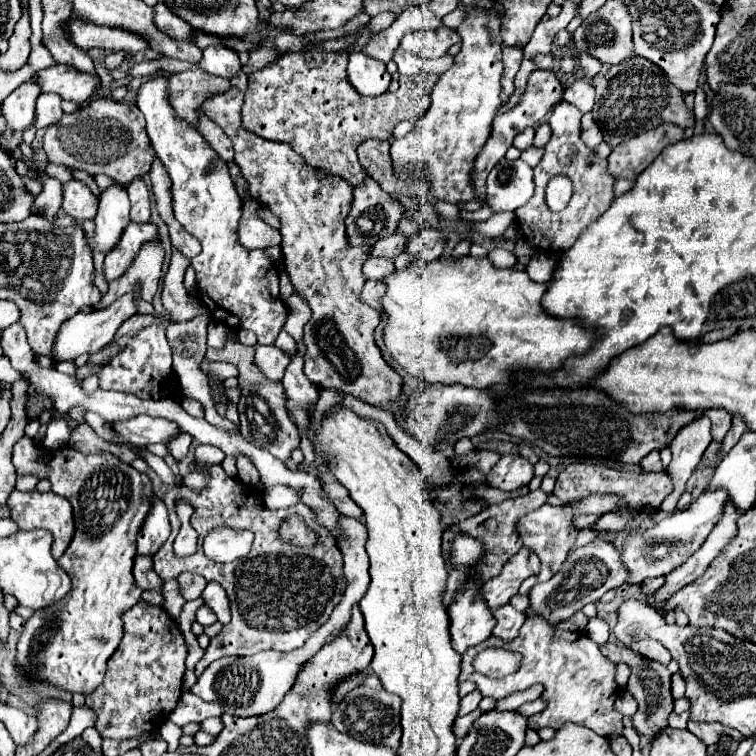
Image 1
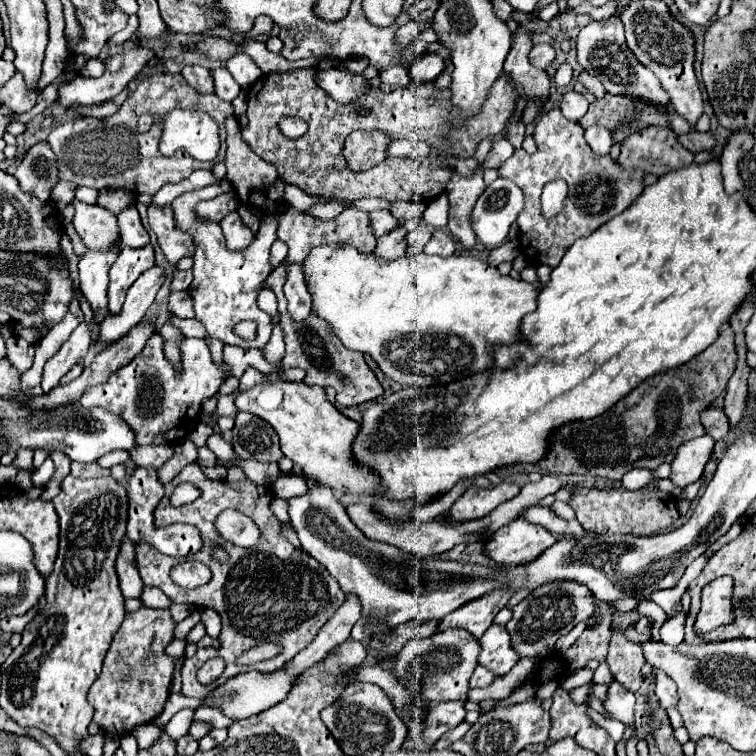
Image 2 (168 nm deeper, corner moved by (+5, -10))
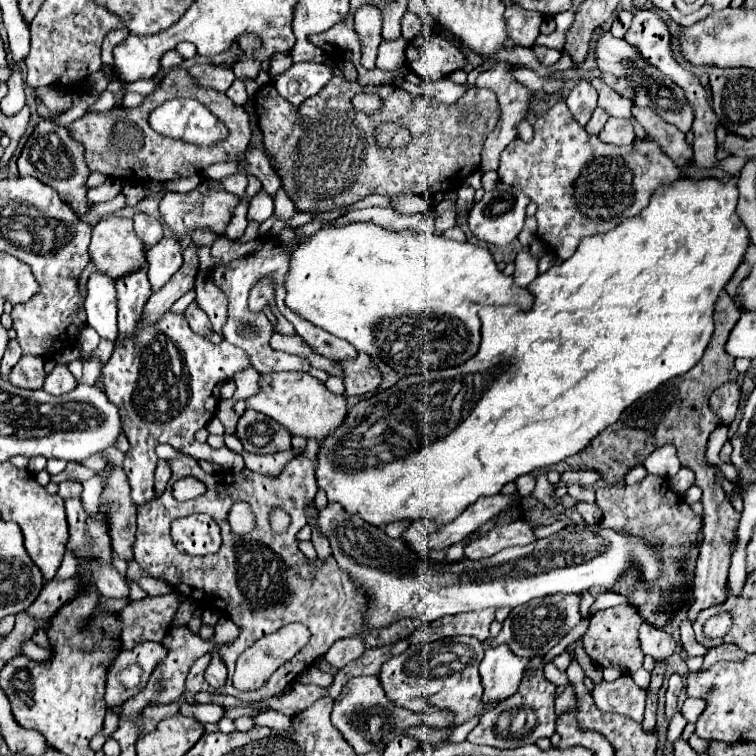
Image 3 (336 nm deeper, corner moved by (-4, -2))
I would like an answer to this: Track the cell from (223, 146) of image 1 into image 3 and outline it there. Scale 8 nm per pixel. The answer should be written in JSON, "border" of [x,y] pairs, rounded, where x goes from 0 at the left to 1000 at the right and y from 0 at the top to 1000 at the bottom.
{"border":[[[313,228],[308,231],[295,235],[291,242],[299,253],[320,261],[324,257],[328,235],[325,231]]]}

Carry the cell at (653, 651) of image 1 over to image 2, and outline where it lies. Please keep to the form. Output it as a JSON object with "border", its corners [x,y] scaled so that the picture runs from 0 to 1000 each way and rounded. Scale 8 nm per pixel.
{"border":[[[811,836],[808,849],[806,849],[803,878],[816,902],[821,902],[829,913],[843,915],[853,902],[848,892],[848,884],[853,876],[856,873],[845,852],[827,847],[827,841],[819,836]]]}

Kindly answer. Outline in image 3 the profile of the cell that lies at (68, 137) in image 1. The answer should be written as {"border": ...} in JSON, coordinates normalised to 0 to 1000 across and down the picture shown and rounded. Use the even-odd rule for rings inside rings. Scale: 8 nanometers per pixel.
{"border":[[[228,90],[217,103],[214,111],[206,116],[204,124],[193,127],[190,138],[183,143],[151,143],[143,148],[114,148],[108,156],[103,156],[93,169],[93,177],[111,190],[114,196],[114,217],[122,228],[132,228],[143,235],[164,235],[175,243],[190,243],[193,238],[209,238],[222,241],[241,233],[267,230],[270,222],[286,217],[286,214],[312,214],[315,201],[325,201],[333,172],[328,164],[328,151],[320,140],[312,140],[307,132],[302,132],[299,124],[265,116],[257,103],[241,93]],[[225,130],[259,130],[265,132],[288,159],[296,161],[302,169],[302,185],[296,190],[286,193],[249,193],[243,185],[228,185],[220,180],[212,180],[206,172],[198,169],[196,153],[201,143],[209,143],[217,132]]]}

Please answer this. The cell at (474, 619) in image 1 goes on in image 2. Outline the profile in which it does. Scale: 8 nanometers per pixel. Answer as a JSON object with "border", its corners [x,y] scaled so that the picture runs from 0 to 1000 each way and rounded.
{"border":[[[594,831],[589,836],[573,839],[567,844],[541,849],[522,878],[522,894],[530,905],[538,905],[554,915],[562,926],[618,926],[620,894],[631,881],[634,847],[610,831]]]}

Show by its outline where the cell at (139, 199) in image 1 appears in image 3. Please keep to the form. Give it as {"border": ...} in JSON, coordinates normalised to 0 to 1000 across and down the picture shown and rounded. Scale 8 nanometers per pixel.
{"border":[[[177,283],[177,307],[196,328],[217,315],[214,296],[196,283]]]}

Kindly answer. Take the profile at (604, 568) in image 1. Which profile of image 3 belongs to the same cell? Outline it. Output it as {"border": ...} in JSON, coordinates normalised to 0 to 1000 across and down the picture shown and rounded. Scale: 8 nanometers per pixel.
{"border":[[[735,786],[720,791],[720,796],[698,796],[688,804],[680,804],[672,817],[664,825],[664,833],[659,841],[648,844],[648,854],[653,852],[672,852],[683,868],[720,868],[725,860],[730,860],[733,852],[738,852],[741,844],[746,844],[767,820],[767,788],[765,786]]]}

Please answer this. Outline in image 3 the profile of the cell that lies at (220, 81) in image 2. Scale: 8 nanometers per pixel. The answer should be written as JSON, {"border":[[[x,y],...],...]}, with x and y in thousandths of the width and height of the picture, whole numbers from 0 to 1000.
{"border":[[[310,106],[310,111],[302,116],[302,130],[315,138],[315,140],[323,140],[328,135],[328,124],[325,124],[325,114],[320,106]]]}

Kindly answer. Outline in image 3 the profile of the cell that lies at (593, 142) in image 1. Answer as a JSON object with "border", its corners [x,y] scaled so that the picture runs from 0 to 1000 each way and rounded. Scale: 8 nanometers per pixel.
{"border":[[[807,156],[799,167],[799,172],[794,175],[794,185],[804,188],[804,190],[836,190],[841,185],[839,177],[839,167],[831,156]]]}

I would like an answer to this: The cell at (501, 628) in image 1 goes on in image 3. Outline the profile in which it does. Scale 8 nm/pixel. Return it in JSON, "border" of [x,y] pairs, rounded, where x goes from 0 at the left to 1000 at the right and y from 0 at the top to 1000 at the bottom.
{"border":[[[669,852],[646,857],[643,868],[635,878],[635,902],[640,910],[638,926],[664,929],[685,913],[693,884],[698,881],[698,870],[680,868]]]}

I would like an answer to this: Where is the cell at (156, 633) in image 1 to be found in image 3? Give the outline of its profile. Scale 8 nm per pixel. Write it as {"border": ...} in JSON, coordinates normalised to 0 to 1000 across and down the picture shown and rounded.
{"border":[[[228,783],[220,788],[190,791],[185,796],[172,796],[159,807],[161,823],[161,852],[164,857],[177,857],[190,847],[214,847],[235,807],[238,791]]]}

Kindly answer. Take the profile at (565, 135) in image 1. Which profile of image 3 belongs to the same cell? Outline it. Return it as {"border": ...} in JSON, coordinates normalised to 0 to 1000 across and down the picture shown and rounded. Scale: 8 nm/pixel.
{"border":[[[746,132],[735,135],[720,153],[706,164],[706,183],[693,188],[688,183],[677,185],[669,193],[661,209],[659,233],[667,243],[688,249],[704,267],[709,267],[709,291],[712,291],[712,315],[733,331],[741,344],[751,344],[770,315],[804,307],[815,302],[828,288],[844,286],[860,267],[860,259],[870,246],[892,243],[899,238],[899,220],[894,220],[868,188],[849,185],[833,193],[810,193],[791,185],[791,180],[778,180],[772,169],[759,159]]]}

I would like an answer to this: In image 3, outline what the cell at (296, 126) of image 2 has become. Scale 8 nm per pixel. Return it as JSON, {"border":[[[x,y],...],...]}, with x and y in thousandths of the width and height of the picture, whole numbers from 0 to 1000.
{"border":[[[386,85],[378,95],[357,101],[357,108],[368,124],[394,143],[410,127],[421,124],[423,116],[439,103],[439,87],[431,85]]]}

